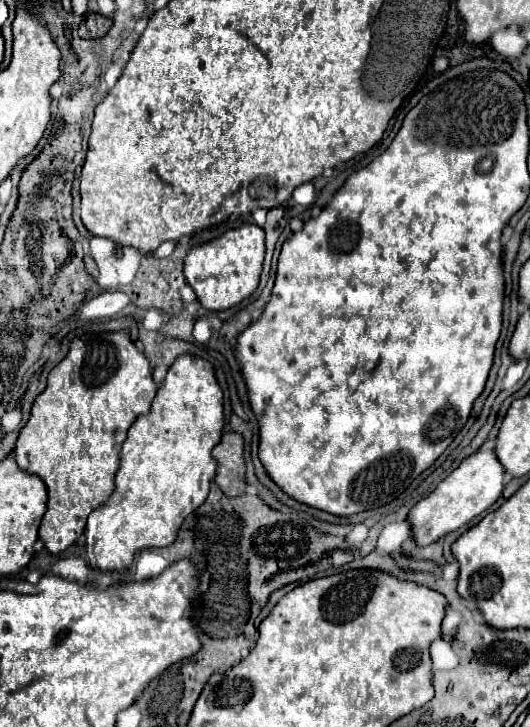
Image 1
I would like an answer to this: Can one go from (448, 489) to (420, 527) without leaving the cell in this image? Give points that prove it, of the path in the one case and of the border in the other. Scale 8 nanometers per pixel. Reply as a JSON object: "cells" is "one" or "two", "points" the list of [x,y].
{"cells":"one","points":[[431,505]]}

